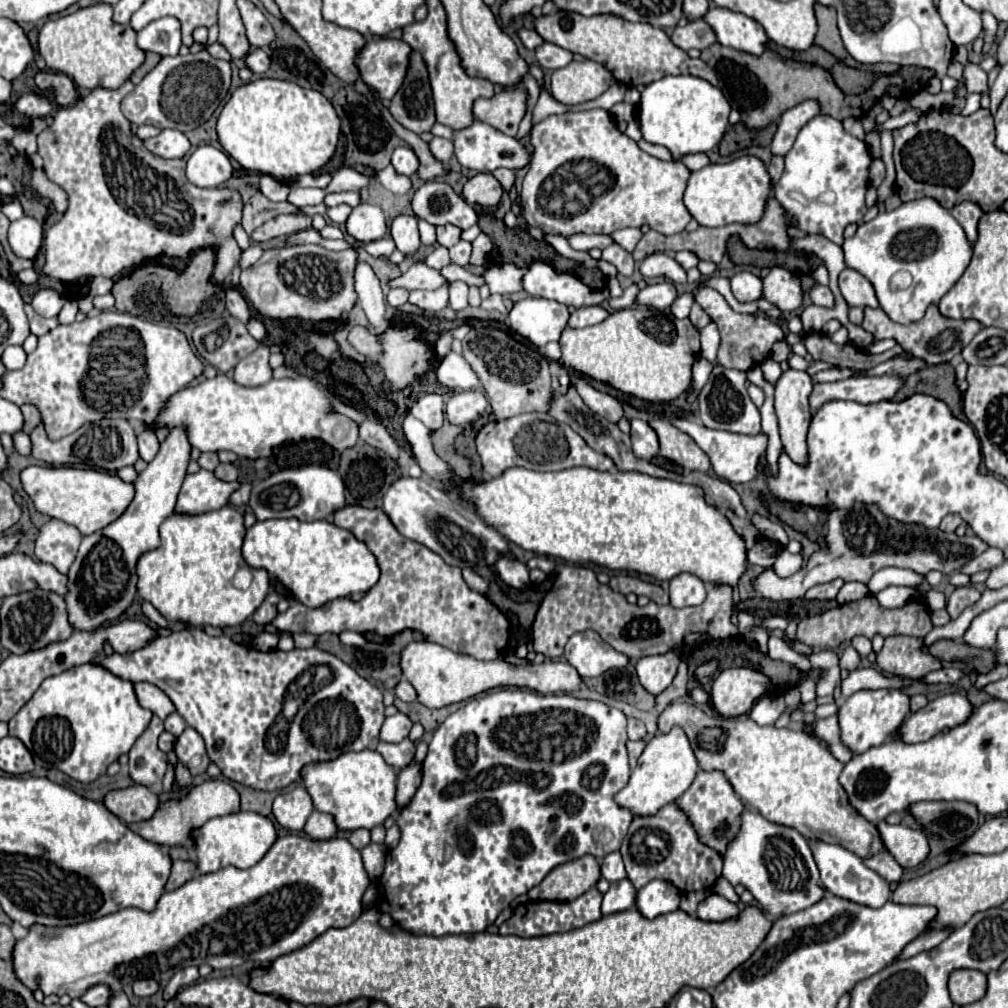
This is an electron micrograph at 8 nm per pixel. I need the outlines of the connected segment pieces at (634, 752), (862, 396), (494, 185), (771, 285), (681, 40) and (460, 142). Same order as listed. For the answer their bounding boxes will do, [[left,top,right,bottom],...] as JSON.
[[627,741,645,769],[809,377,903,415],[463,173,503,205],[763,267,803,311],[671,19,717,51],[433,119,527,171]]

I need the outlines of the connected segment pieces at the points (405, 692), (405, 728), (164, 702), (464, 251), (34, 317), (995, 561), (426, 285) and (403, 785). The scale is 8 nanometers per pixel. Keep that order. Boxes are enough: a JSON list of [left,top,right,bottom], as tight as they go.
[[393,679,415,701],[379,713,411,743],[135,683,175,719],[449,241,471,267],[25,305,59,337],[961,549,1005,575],[389,263,447,291],[397,763,421,807]]

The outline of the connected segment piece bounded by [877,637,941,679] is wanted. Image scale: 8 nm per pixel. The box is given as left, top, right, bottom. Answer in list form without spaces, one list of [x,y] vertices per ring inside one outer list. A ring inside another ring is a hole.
[[[887,637],[883,649],[877,653],[877,667],[889,675],[919,679],[941,669],[941,661],[911,661],[909,637]]]

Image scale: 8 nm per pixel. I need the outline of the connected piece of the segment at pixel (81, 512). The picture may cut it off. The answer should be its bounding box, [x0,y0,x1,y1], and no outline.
[21,467,135,535]

